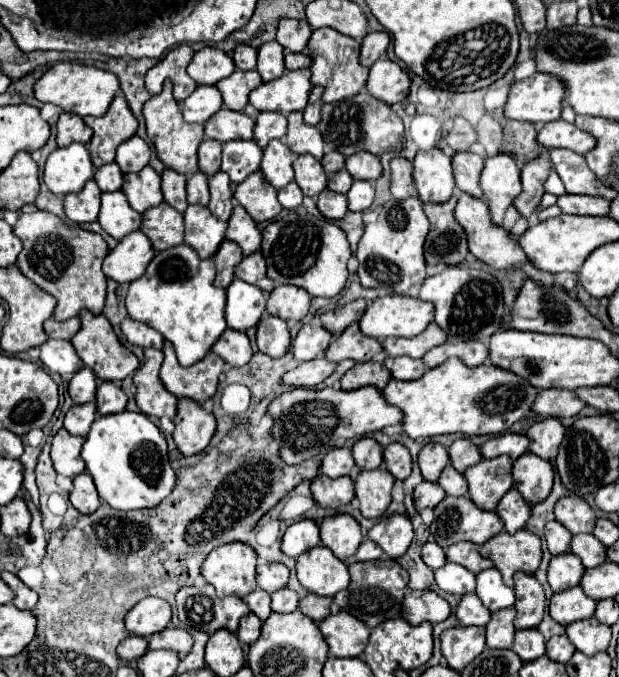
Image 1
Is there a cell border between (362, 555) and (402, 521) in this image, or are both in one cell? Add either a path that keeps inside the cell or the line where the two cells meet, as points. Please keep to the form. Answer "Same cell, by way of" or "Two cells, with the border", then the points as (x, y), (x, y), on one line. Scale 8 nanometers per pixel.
Two cells, with the border (365, 536), (369, 537), (371, 540), (373, 540), (373, 542), (376, 542), (384, 550), (384, 556)

